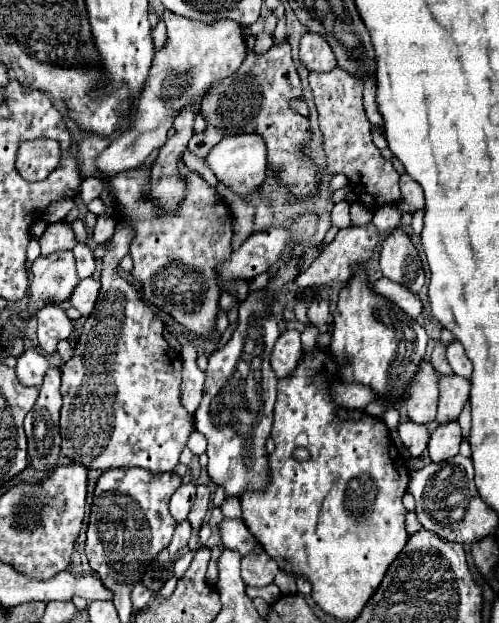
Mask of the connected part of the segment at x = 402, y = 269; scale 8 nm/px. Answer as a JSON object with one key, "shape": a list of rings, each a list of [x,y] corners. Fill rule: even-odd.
{"shape":[[[399,229],[393,231],[381,245],[381,273],[413,293],[419,293],[425,283],[419,253],[411,239]]]}

